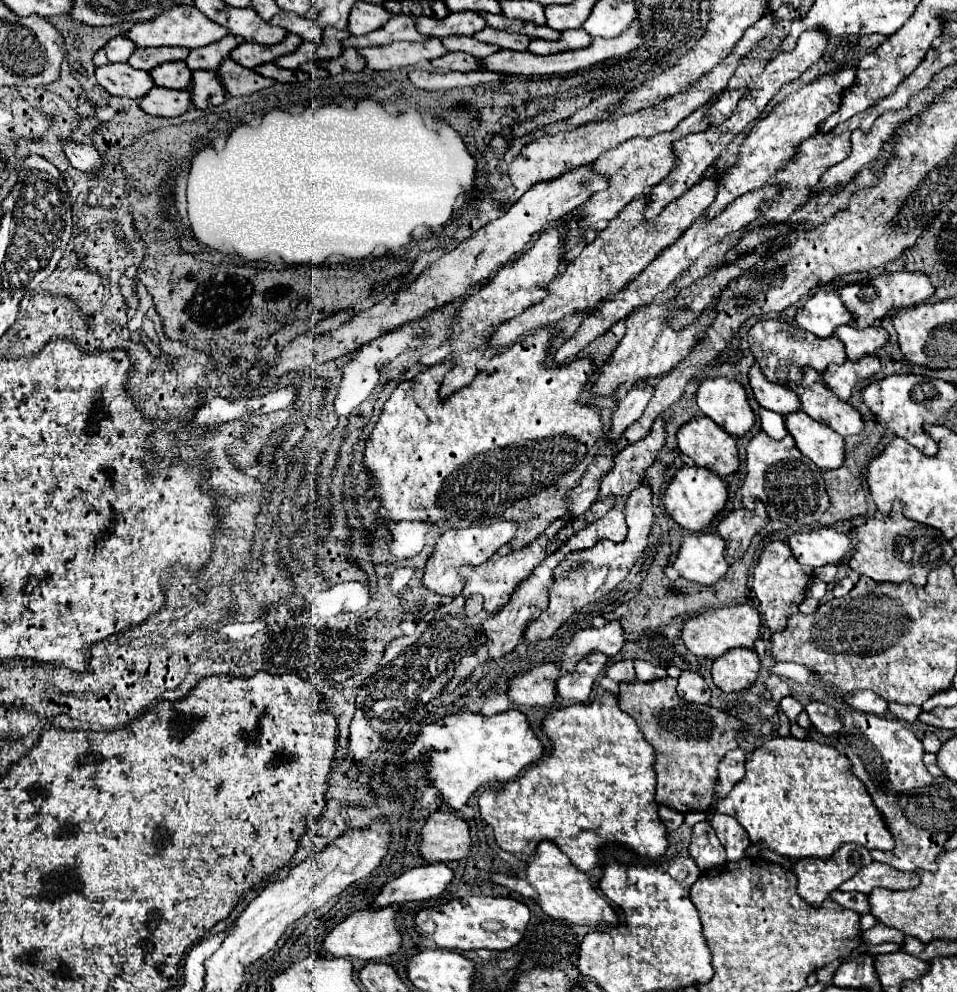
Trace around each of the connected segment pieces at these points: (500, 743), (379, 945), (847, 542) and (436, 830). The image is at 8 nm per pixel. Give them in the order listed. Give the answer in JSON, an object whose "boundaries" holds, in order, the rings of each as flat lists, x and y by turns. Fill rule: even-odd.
{"boundaries":[[[517,709,491,717,459,711,421,729,405,759,415,759,417,755,429,757,429,779,441,791,441,799,451,809,461,809,483,785,511,781,523,767,541,759,543,743,535,735,527,715]],[[389,905,379,909,361,909,353,913,353,919,345,919,325,937,325,951,333,957,355,957,363,961,377,961,397,953,403,945,403,937,395,925,395,915,401,905]],[[835,529,795,533,787,537,787,543,795,559,811,569,823,567,823,565,839,565,853,551,851,537]],[[455,811,433,813,421,833,421,855,431,863,459,861,471,851,471,827]]]}

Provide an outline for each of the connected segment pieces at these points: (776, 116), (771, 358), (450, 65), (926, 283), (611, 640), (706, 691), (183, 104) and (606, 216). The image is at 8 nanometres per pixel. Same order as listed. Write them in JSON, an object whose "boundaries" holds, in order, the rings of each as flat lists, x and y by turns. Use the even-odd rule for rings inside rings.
{"boundaries":[[[843,67,839,71,817,77,815,81,807,83,805,87,793,91,783,103,775,105,773,111,765,119,761,119,751,129,749,137,743,141,741,157,739,157,741,169,733,165,721,175,719,193,717,193,715,201,709,205,705,217,711,219,713,215,719,215,735,197,763,187,769,181,769,177,775,175,775,171,781,171,787,163,791,163,791,159,795,159,795,155,797,155,799,143,803,143,803,139,809,139,815,133,819,133,819,123,823,123,823,119,827,119,827,115,833,115,839,109,843,91,847,87,851,87,851,83,855,83,855,67]],[[761,319,749,329,749,349,755,355,755,361,763,369,763,373,779,383,799,383,803,377,803,367,813,367,819,373,823,373,831,363,845,363,847,355,843,351,843,341,837,337,821,339,817,335,811,335,811,331,803,331,801,327,795,327,793,321,777,321,777,319]],[[447,53,443,59,435,59,431,61,435,65,435,69,439,71,461,71,461,73,467,73,467,71,479,71,483,65,477,57,473,55,467,55,467,53]],[[883,273,871,279,863,279,859,283,847,285,839,291,845,307,855,317,855,327,865,329,875,323,879,323,889,311,897,311,903,307,911,307,917,303,923,303,935,293,935,287,931,285,929,277,923,273]],[[611,621,599,629,593,629,593,627,581,629,573,635,571,643,565,649,565,653,561,657,561,669,567,673,575,671,579,659,585,659,587,655,591,655,595,651,615,657,623,649,625,643,627,643,625,631,619,621]],[[695,671,681,673,677,693,681,699,693,701,693,703,709,703,709,699,711,699,711,689,707,687,705,679]],[[153,87,141,101,141,109,155,117,179,117,193,107,189,91,171,91,165,87]],[[711,101,707,105,703,105,701,109,693,111,689,117,685,117,673,131,667,131,667,133,657,133,657,135,651,135,651,137,633,137,625,143,621,143,619,147,607,151,607,155,601,155,597,161,593,161,595,165,595,171,603,173,603,175,609,175,611,177,611,187,605,189,605,191,599,191,595,193,585,205,583,205,583,221,581,221,581,227,583,229,589,229,591,225,595,225,599,231,603,231,607,227,607,223,619,215,619,211,631,203,633,199,637,199,639,195,645,195,651,187,655,187,657,183,661,183,669,173,671,169,675,167,677,163,677,155,673,151,673,143,687,137,689,133,699,133,699,131,707,131,711,125,709,125,709,119,705,117,707,113,707,107,711,107]]]}

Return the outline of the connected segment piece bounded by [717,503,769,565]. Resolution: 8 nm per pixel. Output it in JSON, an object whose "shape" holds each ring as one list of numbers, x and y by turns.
{"shape":[[757,503,755,511,747,511,747,509,737,509,737,511,731,511,717,527,717,533,725,539,727,543,727,563,733,565,733,561,741,559,753,537,759,535,769,523,769,515,763,507,763,503]]}

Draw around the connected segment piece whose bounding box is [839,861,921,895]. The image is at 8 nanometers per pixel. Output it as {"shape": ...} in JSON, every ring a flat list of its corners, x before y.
{"shape":[[873,861,871,865,863,867,853,879,843,883,841,891,861,891,869,895,875,887,885,889,913,889,921,883,915,871,895,871,895,867,887,867,885,863]]}

